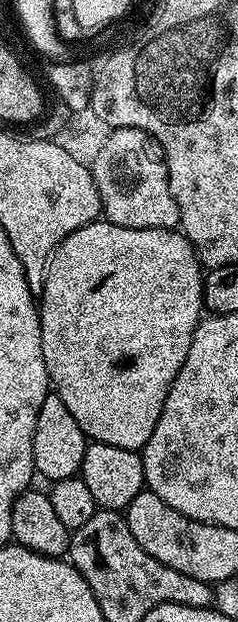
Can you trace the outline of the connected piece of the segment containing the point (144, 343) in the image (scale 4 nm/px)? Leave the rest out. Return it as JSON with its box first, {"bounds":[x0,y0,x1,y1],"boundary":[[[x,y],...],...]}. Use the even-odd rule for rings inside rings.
{"bounds":[39,221,203,452],"boundary":[[[98,221],[83,225],[83,229],[75,229],[53,251],[49,266],[45,268],[45,288],[39,296],[41,313],[41,340],[43,341],[43,361],[47,365],[47,373],[52,394],[67,405],[71,417],[79,421],[79,429],[83,429],[86,440],[103,445],[115,445],[119,449],[131,449],[140,452],[151,441],[151,433],[155,433],[155,425],[159,421],[159,413],[163,413],[163,401],[167,401],[167,393],[183,365],[187,361],[187,349],[191,349],[193,330],[203,318],[203,268],[189,238],[180,230],[167,229],[131,229],[123,225],[115,225],[108,221]]]}

